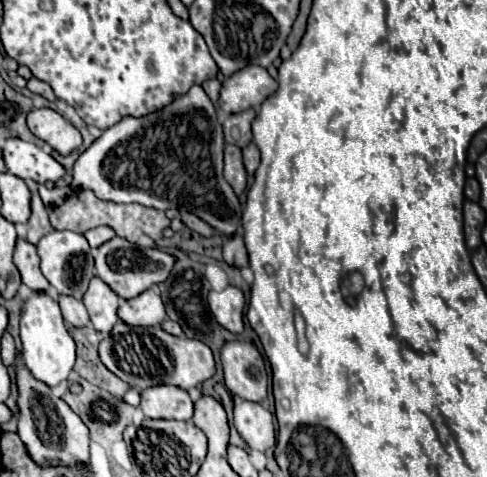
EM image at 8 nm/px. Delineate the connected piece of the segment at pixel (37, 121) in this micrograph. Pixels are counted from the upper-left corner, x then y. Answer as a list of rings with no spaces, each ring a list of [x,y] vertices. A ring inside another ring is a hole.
[[[52,109],[30,111],[28,127],[36,137],[46,141],[60,155],[70,155],[74,149],[78,149],[82,145],[80,131]]]

